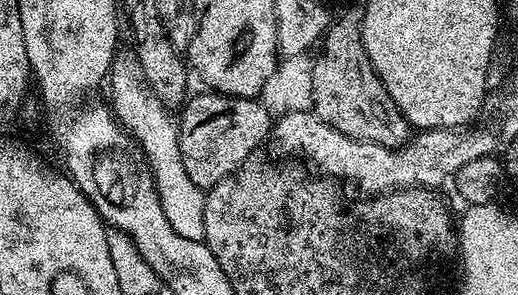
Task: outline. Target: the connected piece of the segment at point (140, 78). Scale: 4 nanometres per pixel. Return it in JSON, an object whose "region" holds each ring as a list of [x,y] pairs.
{"region":[[[125,48],[116,51],[111,71],[111,100],[109,107],[116,120],[134,139],[143,153],[147,165],[151,167],[151,176],[155,180],[157,198],[161,198],[161,210],[165,210],[165,218],[169,226],[184,238],[203,240],[203,197],[204,189],[193,186],[189,174],[185,174],[183,159],[179,150],[179,130],[176,117],[168,105],[157,98],[157,94],[149,86],[145,74],[138,62],[133,61],[130,51]]]}

